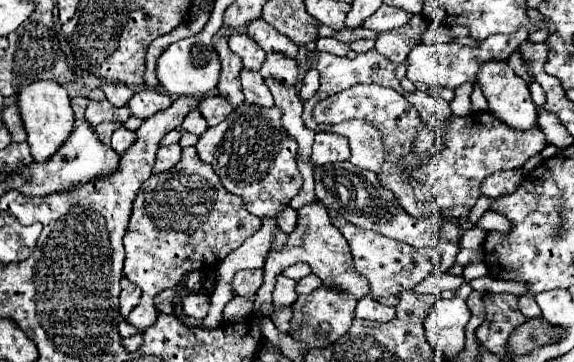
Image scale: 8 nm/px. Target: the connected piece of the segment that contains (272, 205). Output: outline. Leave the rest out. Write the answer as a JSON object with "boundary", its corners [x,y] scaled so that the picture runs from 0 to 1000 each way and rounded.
{"boundary":[[[422,282],[390,337],[362,354],[341,398],[348,442],[362,448],[383,486],[387,514],[422,541],[429,580],[449,602],[481,602],[526,519],[526,486],[516,459],[519,398],[498,376],[488,326],[491,304],[481,304],[481,293],[460,298]]]}

